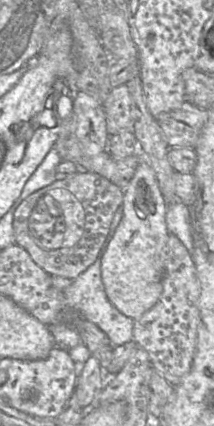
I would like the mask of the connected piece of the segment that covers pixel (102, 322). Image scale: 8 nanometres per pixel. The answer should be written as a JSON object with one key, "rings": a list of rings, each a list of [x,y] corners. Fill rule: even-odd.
{"rings":[[[122,205],[116,210],[106,238],[96,261],[80,274],[72,284],[64,290],[64,297],[69,307],[79,312],[85,319],[96,324],[110,339],[114,346],[119,346],[134,340],[134,321],[125,316],[110,302],[107,297],[101,276],[101,259],[123,217]]]}

